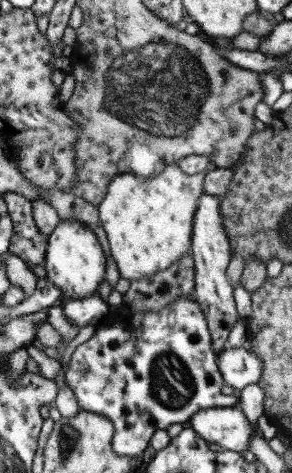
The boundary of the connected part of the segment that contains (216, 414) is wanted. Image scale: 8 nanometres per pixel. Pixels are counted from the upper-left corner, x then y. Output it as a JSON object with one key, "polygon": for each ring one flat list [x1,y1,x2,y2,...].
{"polygon":[[237,405,200,409,198,413,190,417,190,425,197,435,204,438,207,443,216,443,220,447,219,452,232,451,240,454,250,450,250,439,256,431,256,426,252,426,250,418,246,417,244,410,240,410]]}

